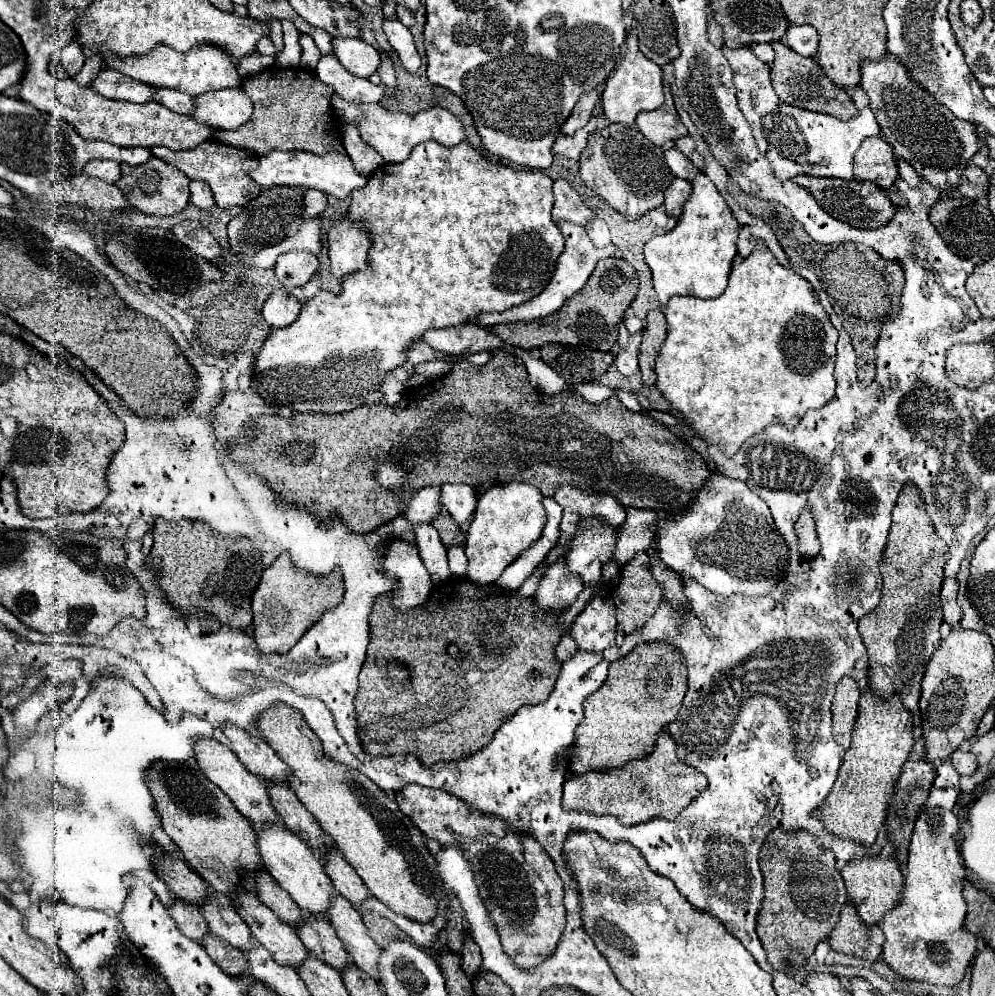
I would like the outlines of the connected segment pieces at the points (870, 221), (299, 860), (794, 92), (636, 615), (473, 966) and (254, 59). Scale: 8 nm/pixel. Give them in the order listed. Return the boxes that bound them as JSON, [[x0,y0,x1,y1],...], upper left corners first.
[[792,175,896,229],[256,823,336,917],[770,41,858,119],[610,553,662,633],[462,937,482,977],[240,53,274,77]]

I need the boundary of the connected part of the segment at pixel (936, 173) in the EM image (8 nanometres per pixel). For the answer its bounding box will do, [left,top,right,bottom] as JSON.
[860,53,978,191]

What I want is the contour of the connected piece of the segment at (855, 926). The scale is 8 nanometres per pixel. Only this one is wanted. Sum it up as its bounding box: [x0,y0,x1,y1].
[828,903,882,963]

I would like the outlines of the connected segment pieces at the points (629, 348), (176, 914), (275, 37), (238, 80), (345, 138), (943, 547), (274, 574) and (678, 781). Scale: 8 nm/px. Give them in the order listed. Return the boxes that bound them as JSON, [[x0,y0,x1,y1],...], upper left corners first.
[[614,331,642,375],[168,901,208,945],[268,17,284,51],[106,45,242,95],[342,125,384,177],[858,485,948,717],[252,553,344,653],[562,731,708,825]]

